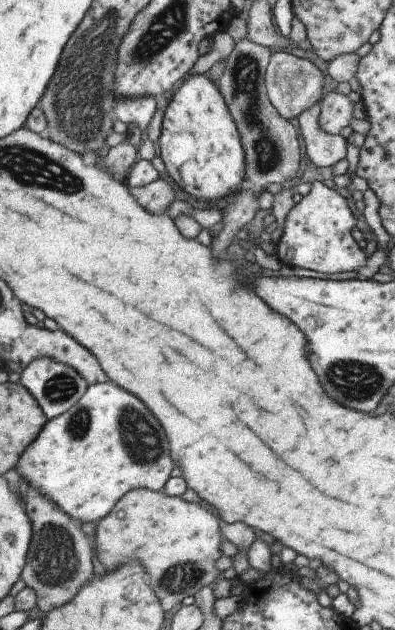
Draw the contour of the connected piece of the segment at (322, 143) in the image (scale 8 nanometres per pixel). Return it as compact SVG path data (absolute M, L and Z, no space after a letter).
M314 102L296 117L304 153L311 163L318 167L330 167L344 158L346 142L342 136L329 136L317 124L319 104Z

